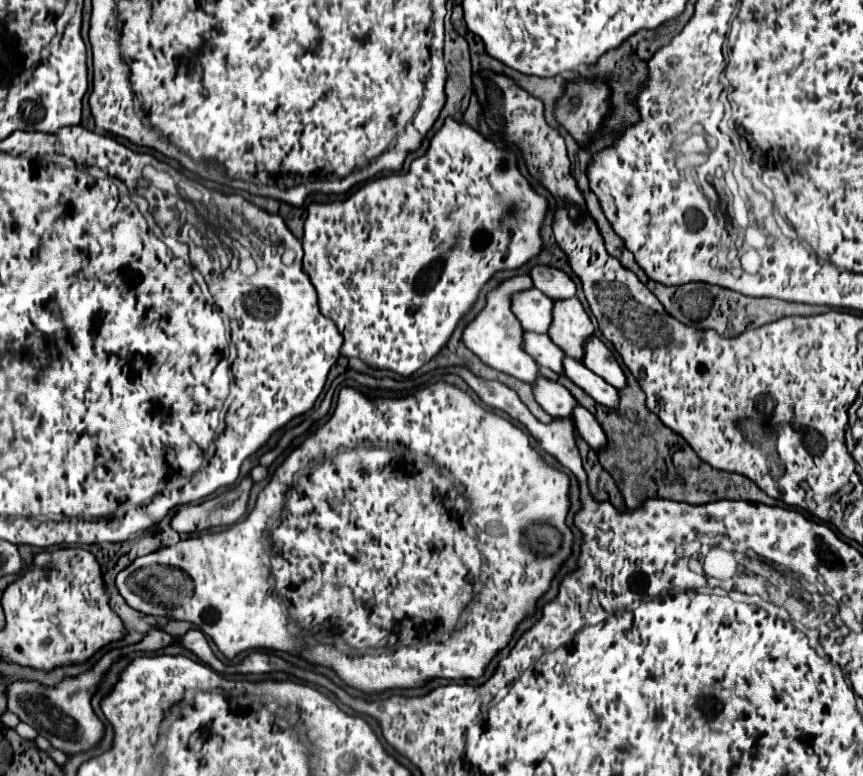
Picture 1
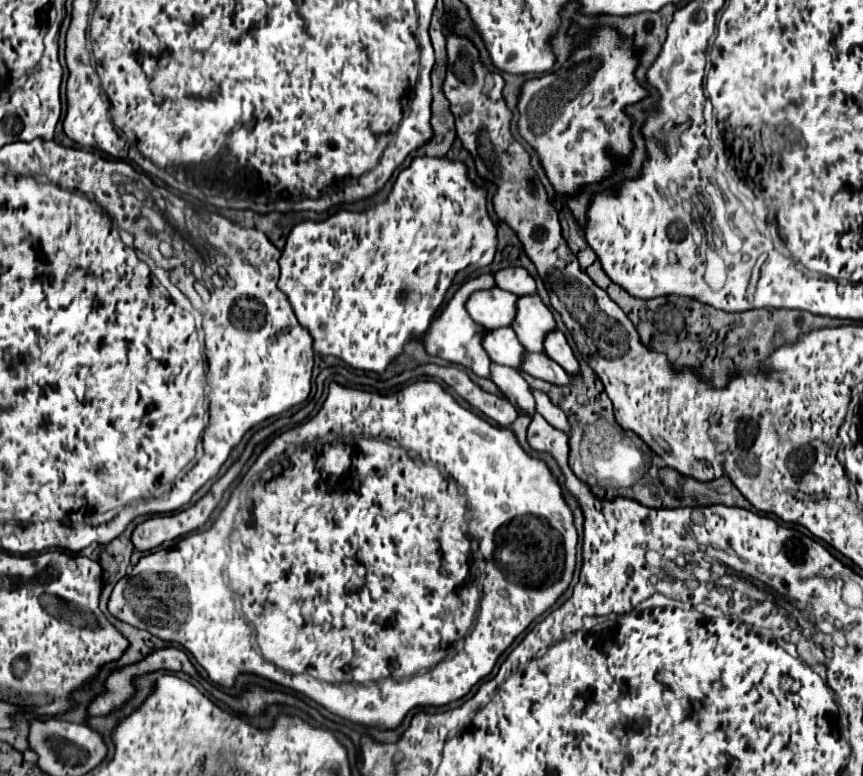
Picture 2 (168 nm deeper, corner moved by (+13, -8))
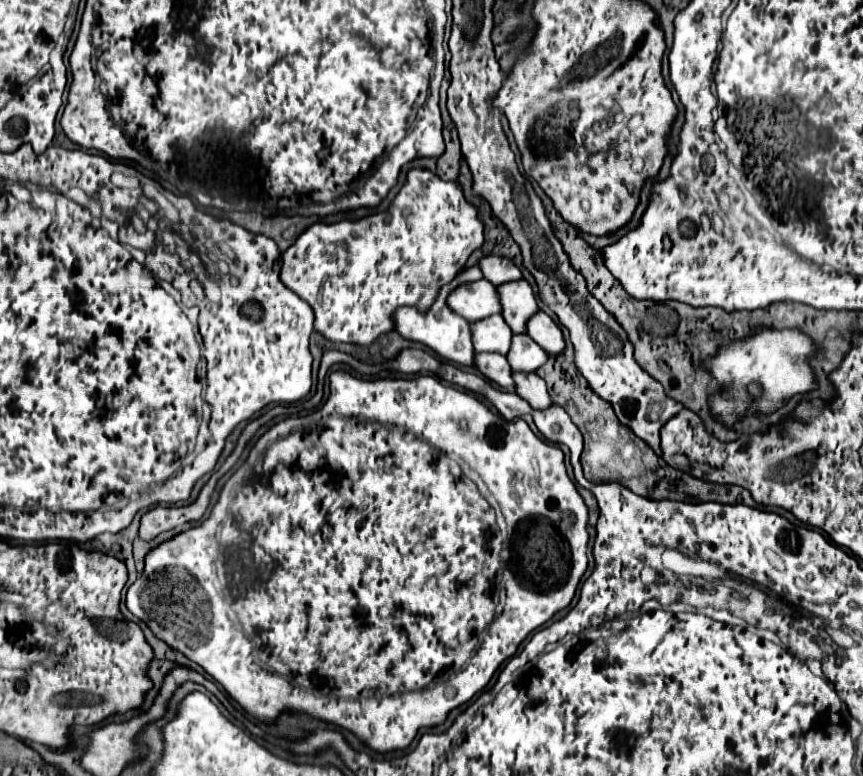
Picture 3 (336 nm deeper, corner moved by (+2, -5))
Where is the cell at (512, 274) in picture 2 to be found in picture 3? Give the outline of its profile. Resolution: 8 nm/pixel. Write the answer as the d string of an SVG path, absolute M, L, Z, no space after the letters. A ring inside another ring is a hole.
M484 256L478 262L478 268L482 270L484 278L490 280L494 286L508 282L508 280L518 280L522 278L522 272L518 266L512 264L512 260L504 258L504 256Z

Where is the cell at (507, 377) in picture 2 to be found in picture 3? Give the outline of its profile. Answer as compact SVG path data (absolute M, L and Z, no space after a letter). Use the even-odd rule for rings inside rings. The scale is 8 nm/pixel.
M484 352L484 354L476 354L474 356L474 366L478 368L478 372L482 376L486 376L488 380L496 382L498 386L512 390L514 388L514 380L512 380L512 368L506 360L506 356L502 354L492 354L492 352Z

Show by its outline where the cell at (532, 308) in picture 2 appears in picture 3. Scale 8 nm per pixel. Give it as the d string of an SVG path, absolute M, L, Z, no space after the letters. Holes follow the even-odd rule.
M512 280L500 284L498 294L502 300L502 318L514 334L524 334L528 318L538 312L530 284L526 280Z

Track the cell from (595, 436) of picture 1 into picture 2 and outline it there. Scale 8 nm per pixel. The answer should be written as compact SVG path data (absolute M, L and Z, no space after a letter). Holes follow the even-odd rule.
M535 391L535 401L537 401L537 411L557 429L569 433L571 431L571 423L567 423L567 415L563 415L563 411L551 403L551 399L541 393L541 391Z

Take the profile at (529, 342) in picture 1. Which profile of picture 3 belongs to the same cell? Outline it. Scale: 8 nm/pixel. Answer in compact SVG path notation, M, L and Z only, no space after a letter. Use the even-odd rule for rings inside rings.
M500 314L470 324L470 332L474 340L474 352L506 354L510 348L512 330L508 328L508 324Z

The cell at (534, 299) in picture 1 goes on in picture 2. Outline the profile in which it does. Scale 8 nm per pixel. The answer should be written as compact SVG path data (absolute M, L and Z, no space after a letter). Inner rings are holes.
M499 287L477 291L467 301L469 315L487 329L499 329L499 327L511 327L515 321L515 303L517 295L503 291Z

